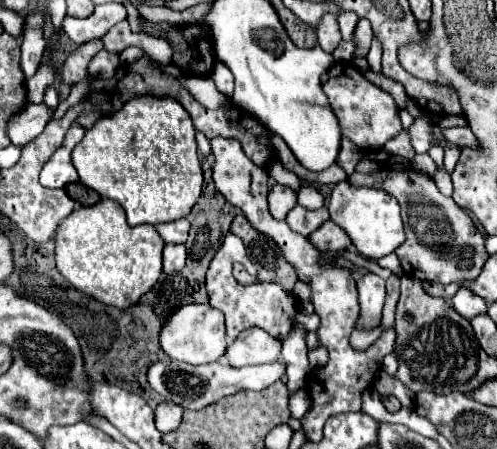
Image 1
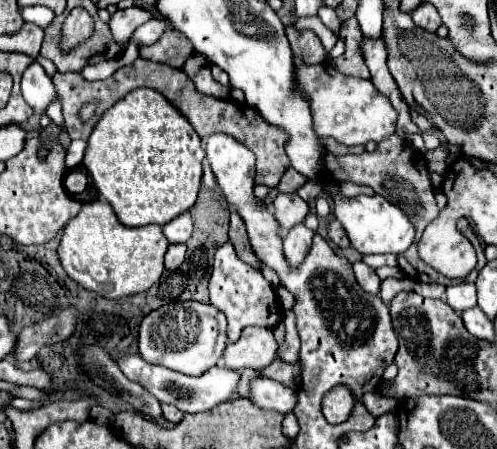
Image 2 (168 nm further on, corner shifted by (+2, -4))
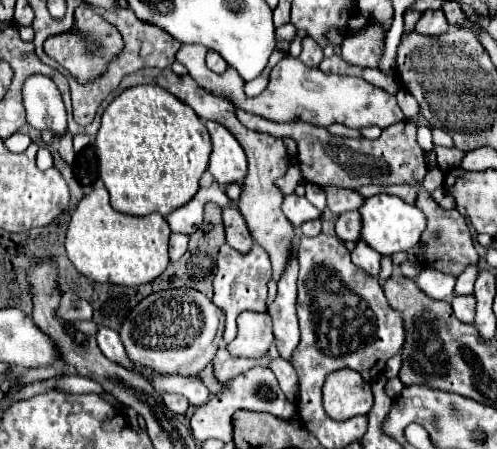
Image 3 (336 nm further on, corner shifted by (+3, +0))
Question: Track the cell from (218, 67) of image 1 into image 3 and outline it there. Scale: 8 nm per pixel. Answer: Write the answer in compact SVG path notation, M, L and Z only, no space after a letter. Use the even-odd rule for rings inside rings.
M213 50L207 54L207 66L209 66L209 70L219 72L219 74L223 74L227 70L227 62L223 62L223 58L219 54L215 54Z

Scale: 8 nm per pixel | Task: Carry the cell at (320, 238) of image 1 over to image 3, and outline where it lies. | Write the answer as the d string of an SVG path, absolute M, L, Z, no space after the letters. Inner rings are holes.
M351 210L351 212L341 214L335 222L335 232L343 242L357 240L359 238L359 212Z

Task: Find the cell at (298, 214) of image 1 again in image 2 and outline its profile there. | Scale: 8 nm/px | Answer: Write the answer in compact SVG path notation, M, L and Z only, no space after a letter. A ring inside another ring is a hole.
M298 224L290 228L284 236L284 258L288 266L298 268L300 262L304 262L310 246L312 246L312 236L314 232L308 230L304 224Z

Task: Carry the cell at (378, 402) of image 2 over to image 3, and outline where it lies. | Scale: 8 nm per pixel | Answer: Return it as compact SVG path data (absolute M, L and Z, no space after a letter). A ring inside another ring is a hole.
M337 370L335 374L327 376L327 382L323 386L323 408L333 420L349 420L359 414L369 414L369 410L373 408L371 386L363 378L359 378L355 370Z

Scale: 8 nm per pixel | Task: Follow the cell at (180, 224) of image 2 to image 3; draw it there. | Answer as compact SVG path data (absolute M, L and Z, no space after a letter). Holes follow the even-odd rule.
M213 184L211 188L201 188L185 206L173 210L165 220L171 228L171 232L179 232L179 234L193 234L201 222L203 222L203 206L207 202L215 202L221 208L225 206L235 206L233 200L229 200L229 196L217 186Z

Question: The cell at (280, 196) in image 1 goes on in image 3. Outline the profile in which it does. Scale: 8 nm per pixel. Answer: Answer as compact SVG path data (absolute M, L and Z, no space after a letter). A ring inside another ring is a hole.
M291 194L283 200L283 214L295 228L299 228L307 220L315 220L321 216L321 212L307 198L299 198L297 194Z

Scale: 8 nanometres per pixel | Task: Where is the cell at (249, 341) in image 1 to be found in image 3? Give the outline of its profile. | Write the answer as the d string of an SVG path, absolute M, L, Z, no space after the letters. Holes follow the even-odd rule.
M243 312L237 318L237 326L239 326L239 334L227 346L231 356L261 358L269 352L269 346L275 342L275 338L273 338L271 316L267 312L265 314Z

